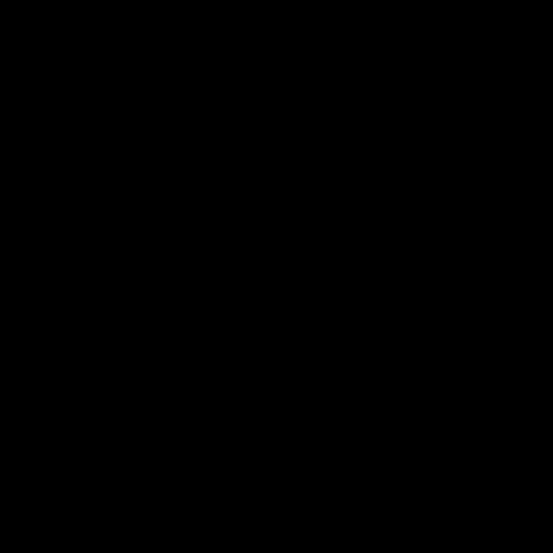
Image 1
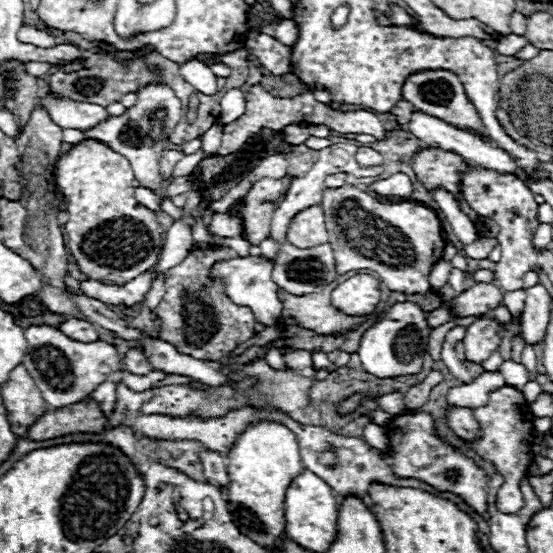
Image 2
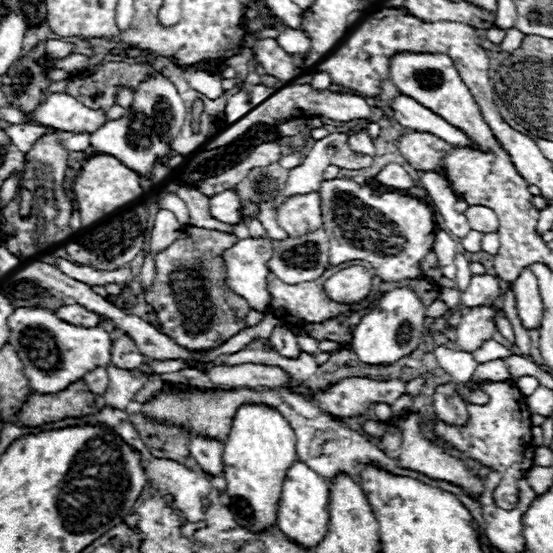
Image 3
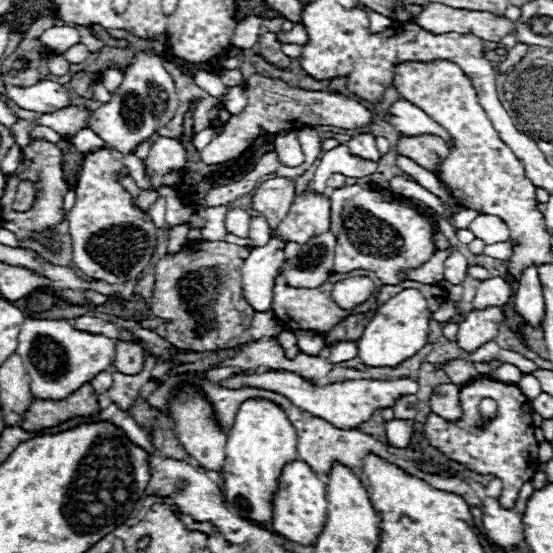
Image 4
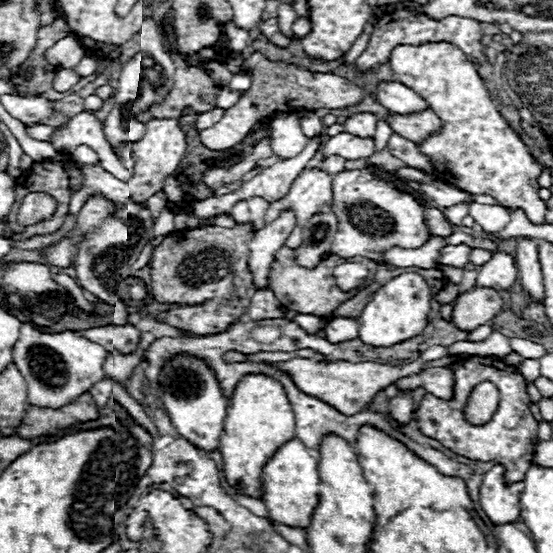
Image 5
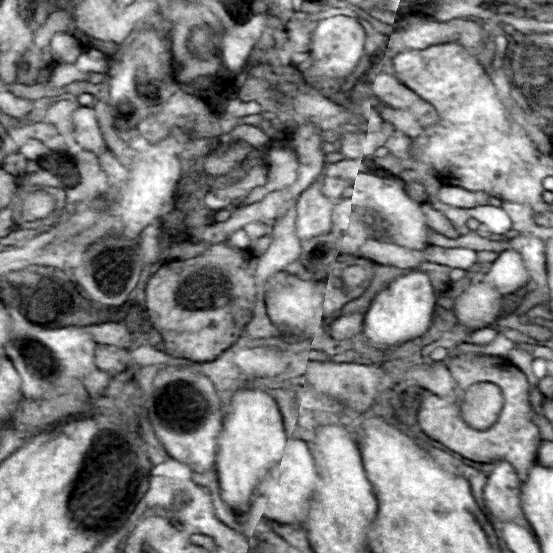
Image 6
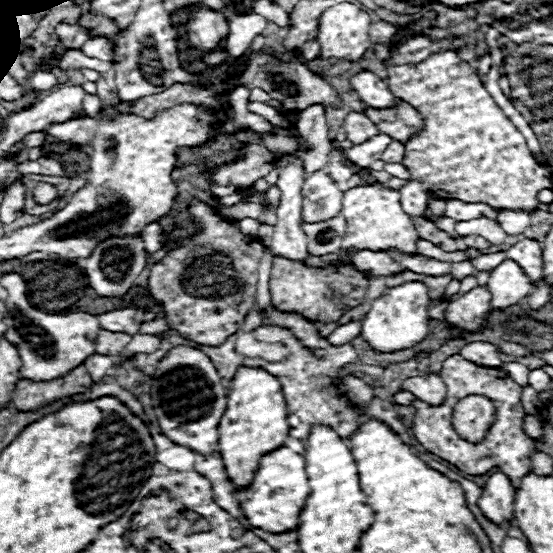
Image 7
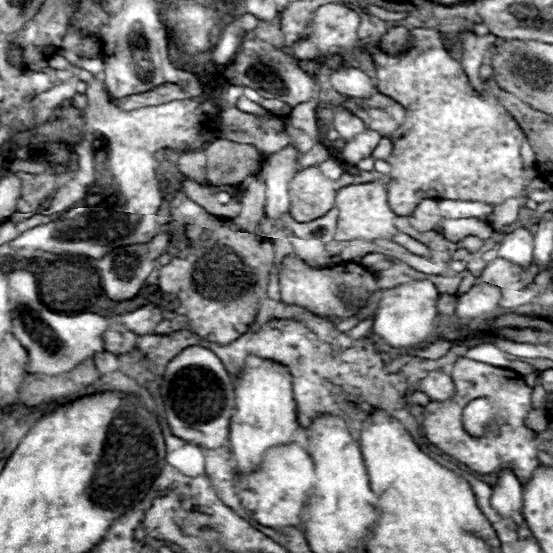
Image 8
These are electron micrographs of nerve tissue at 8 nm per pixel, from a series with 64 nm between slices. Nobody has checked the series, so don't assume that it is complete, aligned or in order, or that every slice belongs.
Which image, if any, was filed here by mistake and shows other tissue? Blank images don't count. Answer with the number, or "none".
none

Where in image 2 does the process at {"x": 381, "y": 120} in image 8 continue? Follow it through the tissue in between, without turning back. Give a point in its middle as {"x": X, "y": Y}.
{"x": 438, "y": 170}

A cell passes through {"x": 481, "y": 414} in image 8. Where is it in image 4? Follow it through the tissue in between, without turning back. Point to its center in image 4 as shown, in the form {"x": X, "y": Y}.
{"x": 488, "y": 408}

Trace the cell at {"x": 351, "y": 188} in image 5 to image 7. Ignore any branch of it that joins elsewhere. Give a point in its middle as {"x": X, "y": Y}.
{"x": 374, "y": 222}

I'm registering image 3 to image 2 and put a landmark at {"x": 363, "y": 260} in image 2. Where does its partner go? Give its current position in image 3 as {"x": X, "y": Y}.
{"x": 358, "y": 252}

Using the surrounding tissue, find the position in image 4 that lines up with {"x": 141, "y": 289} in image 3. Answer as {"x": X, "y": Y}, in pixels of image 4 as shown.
{"x": 149, "y": 301}

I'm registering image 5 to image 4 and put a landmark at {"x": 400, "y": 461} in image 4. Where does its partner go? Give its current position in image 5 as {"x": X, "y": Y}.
{"x": 400, "y": 446}

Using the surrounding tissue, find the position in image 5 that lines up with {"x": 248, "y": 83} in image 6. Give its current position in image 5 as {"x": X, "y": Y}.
{"x": 252, "y": 55}

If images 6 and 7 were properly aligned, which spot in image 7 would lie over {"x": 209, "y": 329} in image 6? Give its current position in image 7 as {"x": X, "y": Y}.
{"x": 213, "y": 316}

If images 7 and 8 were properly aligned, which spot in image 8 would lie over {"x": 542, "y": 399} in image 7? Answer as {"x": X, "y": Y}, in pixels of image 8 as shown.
{"x": 552, "y": 400}

